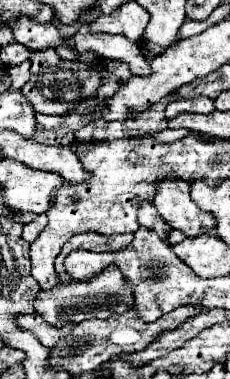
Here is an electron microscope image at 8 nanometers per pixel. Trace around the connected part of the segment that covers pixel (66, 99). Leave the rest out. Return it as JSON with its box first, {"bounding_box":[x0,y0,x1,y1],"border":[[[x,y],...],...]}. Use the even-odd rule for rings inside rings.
{"bounding_box":[22,50,102,114],"border":[[[40,50],[32,54],[30,80],[24,84],[22,94],[28,98],[28,102],[34,106],[38,114],[66,114],[80,100],[88,98],[90,94],[96,94],[100,86],[102,86],[102,78],[94,64],[68,62],[62,60],[56,54],[56,50]]]}

